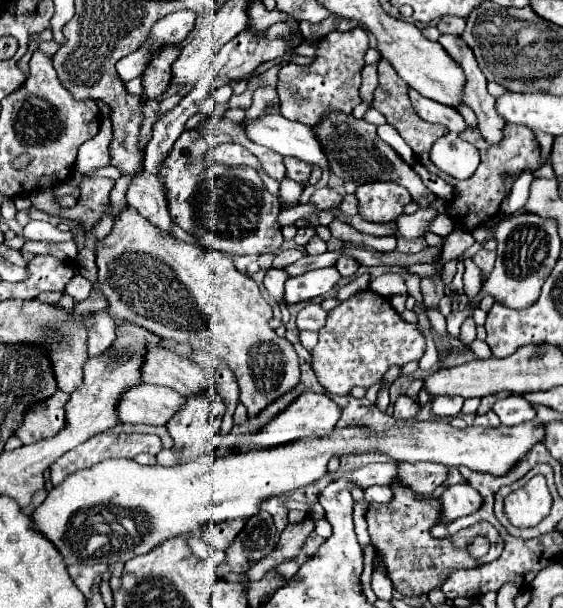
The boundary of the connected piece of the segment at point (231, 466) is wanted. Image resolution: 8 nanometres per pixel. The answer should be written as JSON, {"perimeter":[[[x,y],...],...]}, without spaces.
{"perimeter":[[[405,420],[389,430],[371,430],[369,426],[335,426],[327,436],[309,436],[303,440],[295,440],[289,444],[281,444],[267,450],[241,452],[241,454],[203,454],[197,460],[179,464],[179,466],[143,466],[135,460],[103,460],[93,468],[75,472],[63,480],[61,486],[55,486],[47,500],[35,510],[33,522],[39,532],[43,532],[55,548],[61,552],[63,562],[71,564],[113,564],[125,562],[133,556],[147,554],[169,538],[187,536],[191,532],[199,532],[209,522],[227,522],[237,518],[249,518],[259,512],[261,504],[273,496],[287,494],[301,486],[307,486],[327,474],[327,462],[337,456],[347,454],[365,454],[365,452],[381,452],[397,462],[439,462],[445,466],[469,466],[479,472],[505,474],[521,456],[527,454],[529,446],[541,440],[543,432],[535,420],[523,422],[517,426],[499,426],[499,428],[477,428],[467,426],[463,430],[453,428],[445,420]]]}

